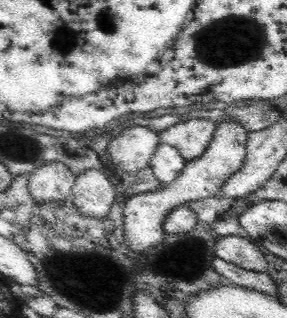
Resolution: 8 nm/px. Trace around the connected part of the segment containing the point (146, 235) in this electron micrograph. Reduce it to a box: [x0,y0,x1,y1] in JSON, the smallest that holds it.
[123,120,247,251]

